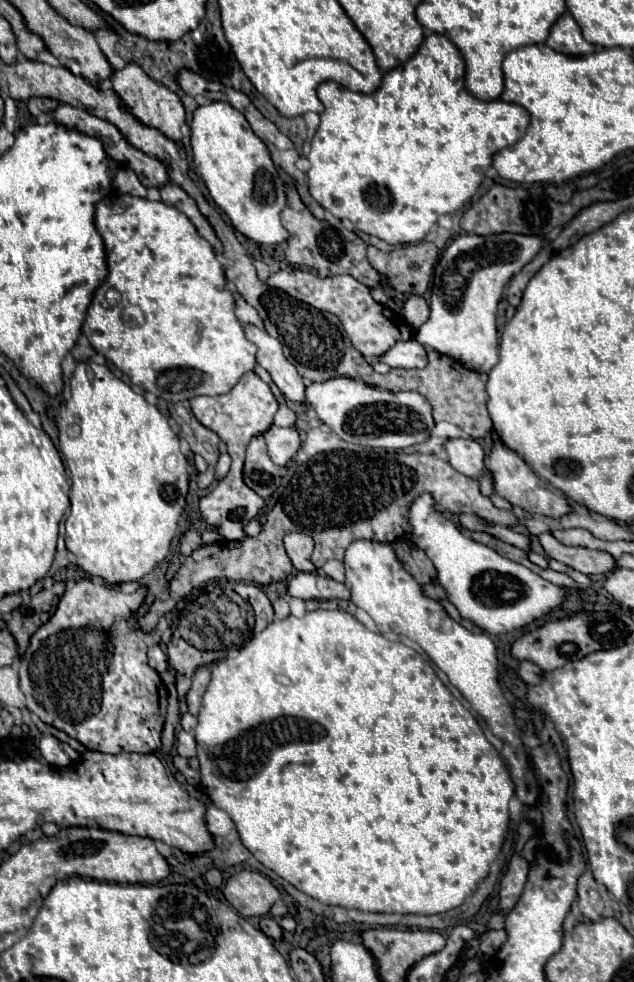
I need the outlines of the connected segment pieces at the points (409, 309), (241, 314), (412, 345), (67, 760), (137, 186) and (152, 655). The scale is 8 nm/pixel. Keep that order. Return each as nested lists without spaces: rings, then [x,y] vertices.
[[[409,296],[405,306],[403,306],[403,310],[401,310],[401,316],[413,328],[419,328],[429,318],[429,304],[427,304],[427,300],[423,296]]]
[[[233,292],[233,300],[235,300],[235,316],[243,322],[243,324],[255,324],[255,326],[263,326],[259,314],[255,312],[255,308],[251,308],[241,296],[239,292]]]
[[[411,338],[391,346],[379,360],[391,368],[423,368],[427,364],[427,354],[425,348]]]
[[[43,734],[41,742],[39,742],[39,750],[41,750],[43,758],[55,768],[73,766],[75,760],[79,760],[79,752],[75,752],[69,744],[63,744],[61,740],[57,740],[51,734]]]
[[[119,168],[117,174],[115,174],[113,184],[123,194],[131,194],[131,196],[139,196],[139,198],[145,198],[145,194],[147,194],[145,186],[137,180],[137,176],[131,168]]]
[[[159,646],[149,648],[149,664],[151,664],[151,668],[153,668],[155,672],[167,670],[167,656],[165,656],[165,652],[163,652]]]

